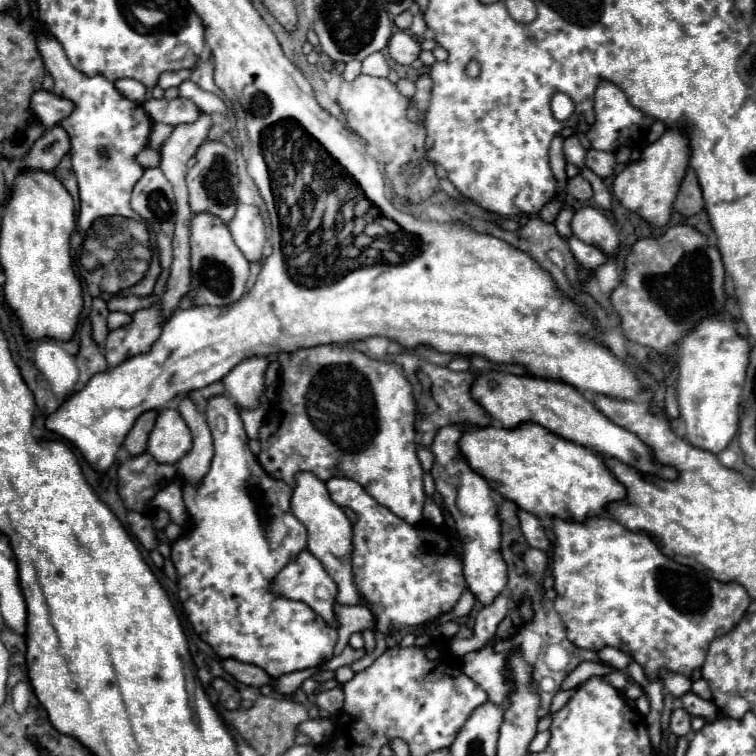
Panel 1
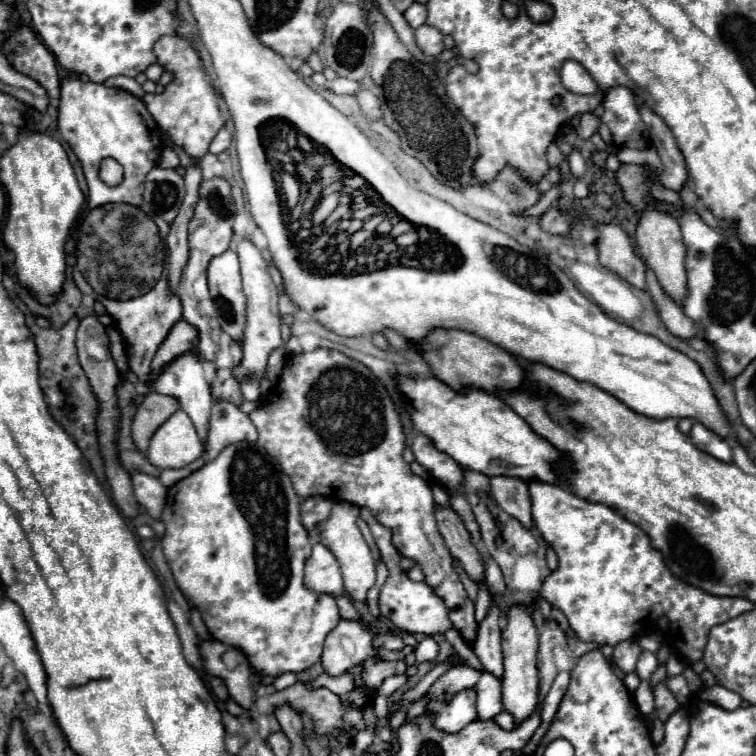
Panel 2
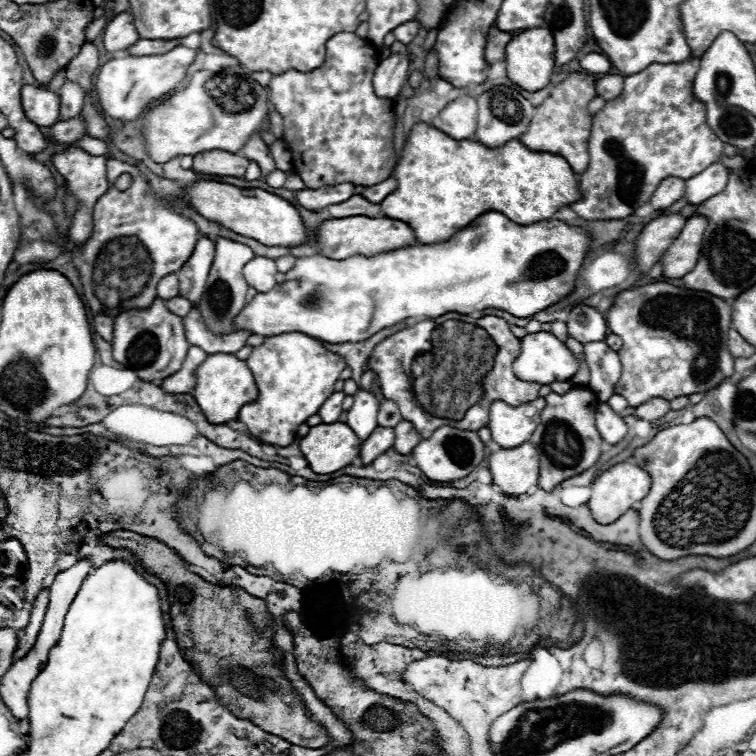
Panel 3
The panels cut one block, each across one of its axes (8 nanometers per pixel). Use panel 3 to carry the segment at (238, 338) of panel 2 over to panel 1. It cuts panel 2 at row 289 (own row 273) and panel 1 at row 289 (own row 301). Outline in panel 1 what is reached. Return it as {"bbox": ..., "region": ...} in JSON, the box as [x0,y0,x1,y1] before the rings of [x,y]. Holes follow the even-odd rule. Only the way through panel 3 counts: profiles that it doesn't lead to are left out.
{"bbox":[190,214,250,306],"region":[[[196,214],[190,222],[190,248],[192,248],[192,272],[194,278],[198,278],[200,282],[198,304],[220,306],[238,302],[246,292],[250,264],[234,244],[228,226],[218,218],[212,218],[212,214]]]}

